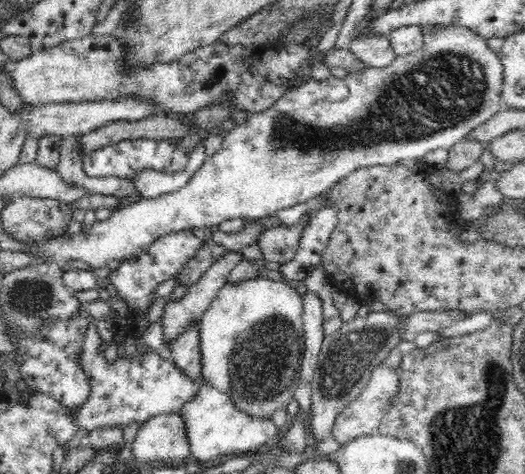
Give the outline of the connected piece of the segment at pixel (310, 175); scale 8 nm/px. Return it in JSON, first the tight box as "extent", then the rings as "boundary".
{"extent":[24,25,506,269],"boundary":[[[459,25],[436,27],[431,33],[424,34],[424,44],[422,44],[420,50],[404,56],[397,56],[396,60],[390,66],[384,68],[367,66],[362,70],[358,70],[358,72],[348,73],[343,78],[336,78],[330,75],[329,78],[318,80],[311,76],[297,87],[291,87],[282,98],[276,100],[276,104],[272,108],[266,108],[262,112],[254,112],[254,114],[248,115],[244,123],[238,124],[232,130],[224,132],[220,149],[205,159],[200,168],[194,172],[192,178],[180,190],[158,196],[158,198],[141,199],[140,202],[127,205],[125,208],[114,211],[108,220],[104,220],[103,222],[97,222],[96,220],[88,231],[84,229],[73,238],[70,238],[65,233],[58,237],[31,241],[24,244],[31,245],[36,243],[41,250],[32,254],[44,257],[44,259],[47,259],[46,263],[53,262],[56,264],[54,262],[55,259],[64,259],[69,262],[70,260],[83,260],[90,267],[100,269],[101,267],[106,267],[107,263],[111,262],[111,260],[122,261],[138,256],[138,254],[148,249],[156,240],[174,232],[183,232],[184,230],[191,230],[193,228],[204,230],[205,227],[212,227],[215,224],[220,225],[232,219],[272,219],[279,210],[290,208],[299,203],[305,203],[312,198],[316,198],[319,194],[326,193],[336,183],[350,176],[350,174],[359,168],[366,168],[368,166],[392,166],[396,162],[402,162],[402,160],[422,160],[423,155],[428,154],[430,150],[438,150],[438,148],[449,150],[453,144],[460,142],[460,139],[466,138],[468,132],[476,130],[480,124],[484,124],[492,116],[496,116],[500,112],[500,109],[506,107],[502,102],[502,88],[504,88],[504,67],[502,67],[502,61],[498,57],[498,53],[490,49],[485,38],[478,36],[473,30],[460,27]]]}

